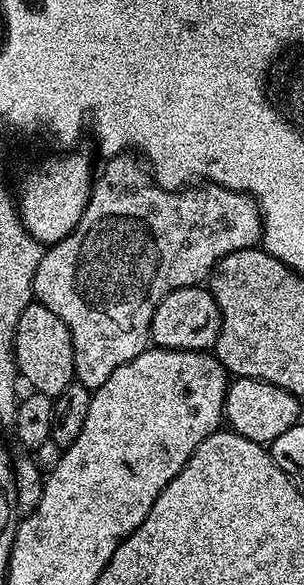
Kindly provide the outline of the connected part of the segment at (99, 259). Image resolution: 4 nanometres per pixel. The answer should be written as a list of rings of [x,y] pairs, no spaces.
[[[117,155],[103,162],[104,174],[92,182],[88,205],[82,211],[82,219],[78,219],[78,227],[57,245],[45,248],[32,284],[35,300],[50,307],[66,323],[74,343],[75,380],[89,391],[102,387],[122,363],[130,363],[130,359],[149,348],[154,311],[170,291],[200,285],[226,254],[259,246],[264,232],[260,204],[252,194],[211,183],[179,191],[163,189],[133,157]]]

